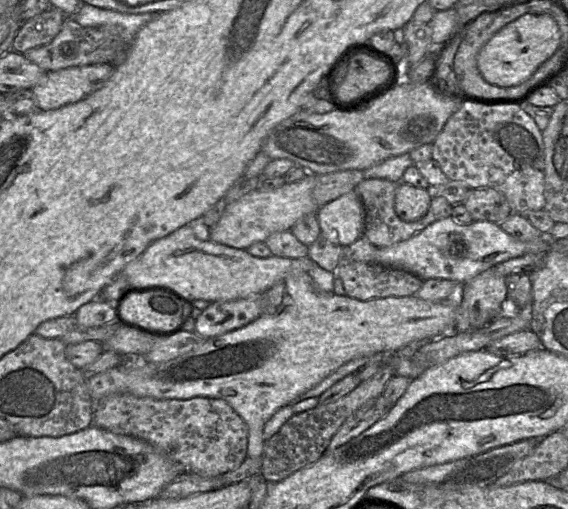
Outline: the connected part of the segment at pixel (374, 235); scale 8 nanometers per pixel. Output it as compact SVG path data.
M364 179L354 189L361 200L364 210L363 236L376 248L388 247L408 240L423 231L430 224L452 215L453 206L442 196L434 194L427 214L415 222L401 220L395 212L394 200L398 183L384 179Z

